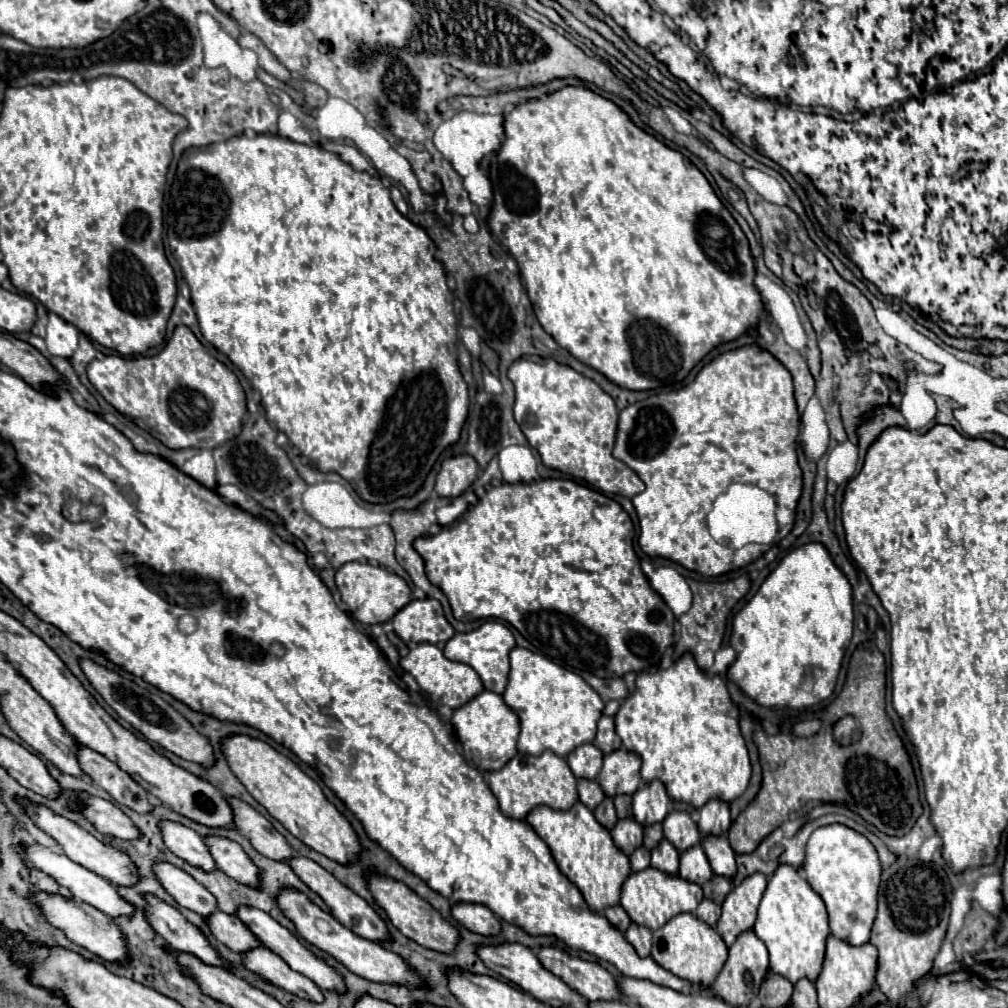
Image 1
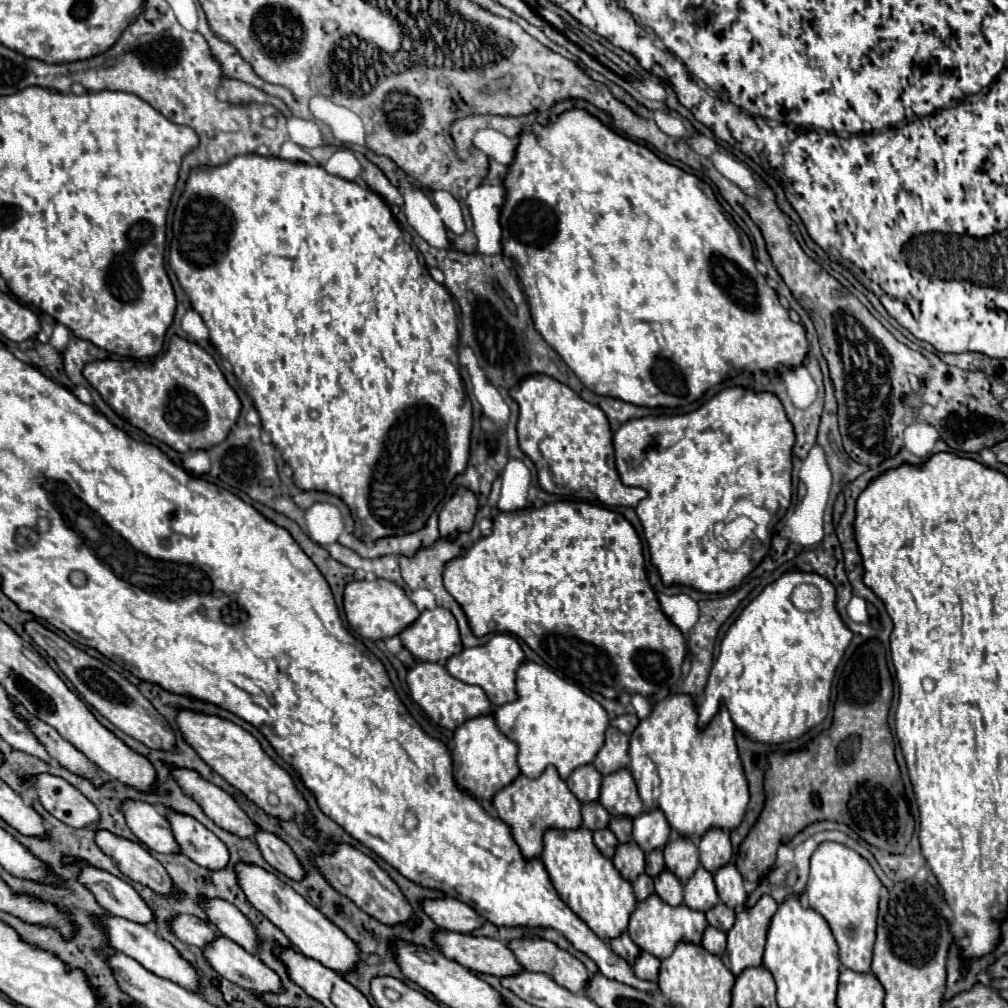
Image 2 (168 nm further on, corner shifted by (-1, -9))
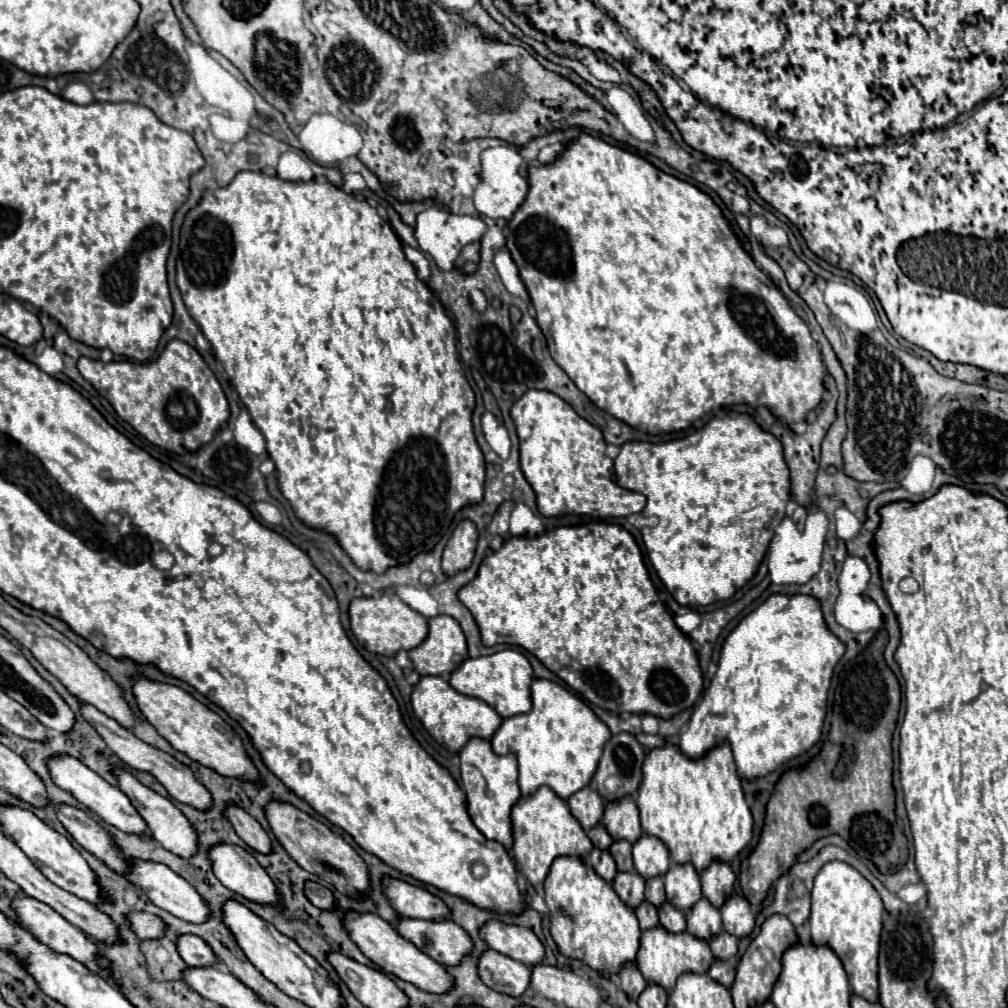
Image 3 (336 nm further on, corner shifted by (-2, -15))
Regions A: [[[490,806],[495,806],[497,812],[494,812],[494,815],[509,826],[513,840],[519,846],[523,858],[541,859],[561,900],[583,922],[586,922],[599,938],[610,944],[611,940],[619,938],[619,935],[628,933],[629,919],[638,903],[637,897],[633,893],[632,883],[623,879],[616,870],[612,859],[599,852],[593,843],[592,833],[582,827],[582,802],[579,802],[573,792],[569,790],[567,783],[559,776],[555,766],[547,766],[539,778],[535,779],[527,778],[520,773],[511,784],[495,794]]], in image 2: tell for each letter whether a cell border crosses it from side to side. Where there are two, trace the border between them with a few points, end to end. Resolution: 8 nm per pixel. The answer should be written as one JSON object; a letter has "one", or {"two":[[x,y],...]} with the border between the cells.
{"A":{"two":[[581,827],[576,829],[550,828],[543,835],[543,847],[540,858]]}}

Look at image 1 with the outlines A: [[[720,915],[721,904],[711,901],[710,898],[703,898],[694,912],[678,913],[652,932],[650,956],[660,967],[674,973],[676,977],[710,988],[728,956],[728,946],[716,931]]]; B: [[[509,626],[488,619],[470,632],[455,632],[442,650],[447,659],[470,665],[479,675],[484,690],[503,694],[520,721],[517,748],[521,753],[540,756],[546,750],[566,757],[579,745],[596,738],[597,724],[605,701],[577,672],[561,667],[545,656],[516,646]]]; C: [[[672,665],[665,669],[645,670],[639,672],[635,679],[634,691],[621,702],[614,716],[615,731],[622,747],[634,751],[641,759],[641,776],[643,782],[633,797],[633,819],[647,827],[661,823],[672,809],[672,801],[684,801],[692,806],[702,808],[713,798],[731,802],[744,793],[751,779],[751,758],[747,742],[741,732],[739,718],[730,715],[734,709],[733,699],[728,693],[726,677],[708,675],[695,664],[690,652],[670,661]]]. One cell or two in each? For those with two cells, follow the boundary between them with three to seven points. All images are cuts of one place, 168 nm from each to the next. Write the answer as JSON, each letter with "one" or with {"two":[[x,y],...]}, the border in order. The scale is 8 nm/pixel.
{"A":{"two":[[692,912],[704,921],[715,928]]},"B":{"two":[[515,646],[508,654],[509,671],[503,694]]},"C":{"two":[[643,782],[657,778],[665,786],[666,792],[672,800]]}}

